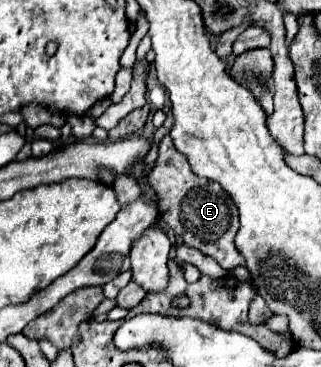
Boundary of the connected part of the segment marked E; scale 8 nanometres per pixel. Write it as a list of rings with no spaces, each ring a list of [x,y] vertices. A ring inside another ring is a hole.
[[[164,136],[158,144],[158,162],[150,172],[148,182],[158,194],[160,224],[156,224],[156,228],[162,224],[170,226],[178,240],[212,258],[230,252],[230,258],[214,258],[224,270],[232,270],[234,266],[244,264],[244,258],[234,246],[234,234],[238,230],[238,210],[234,202],[218,182],[200,178],[192,172],[188,158],[174,148],[170,136]]]

